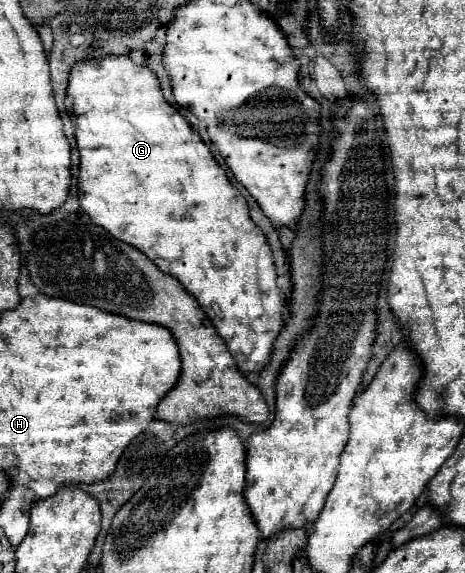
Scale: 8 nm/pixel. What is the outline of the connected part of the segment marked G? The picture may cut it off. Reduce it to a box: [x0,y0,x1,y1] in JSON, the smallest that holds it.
[65,56,287,374]

